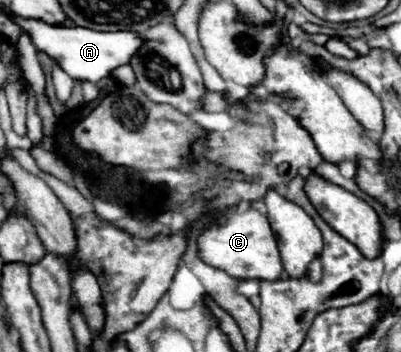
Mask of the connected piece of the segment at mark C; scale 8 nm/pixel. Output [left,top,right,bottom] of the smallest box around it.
[199,206,283,280]

